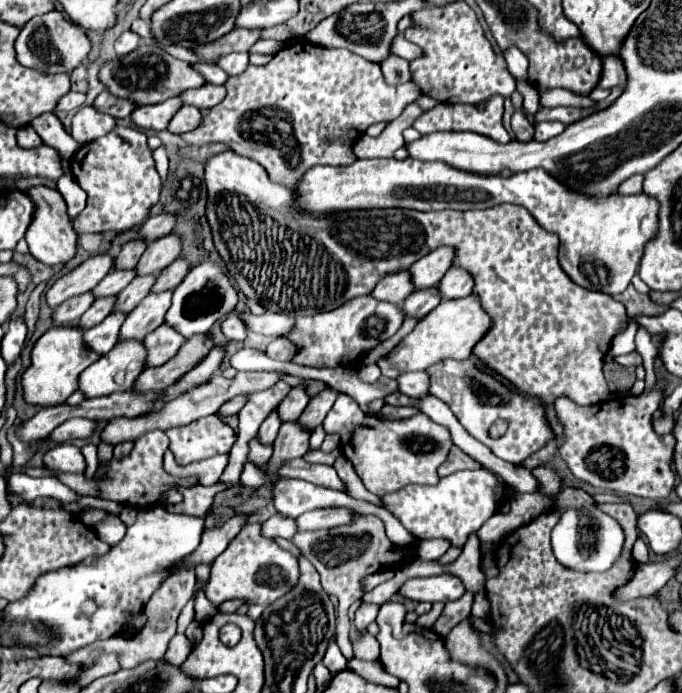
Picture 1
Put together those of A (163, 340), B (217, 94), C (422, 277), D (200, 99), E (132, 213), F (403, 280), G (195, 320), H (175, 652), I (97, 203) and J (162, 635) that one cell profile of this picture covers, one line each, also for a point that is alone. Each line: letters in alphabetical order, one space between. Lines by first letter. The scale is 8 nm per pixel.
A
B D
C
E I
F
G
H
J

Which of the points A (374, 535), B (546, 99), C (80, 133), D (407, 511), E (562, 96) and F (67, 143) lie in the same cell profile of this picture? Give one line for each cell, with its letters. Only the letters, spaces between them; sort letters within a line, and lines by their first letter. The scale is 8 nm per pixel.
A
B E
C
D
F

